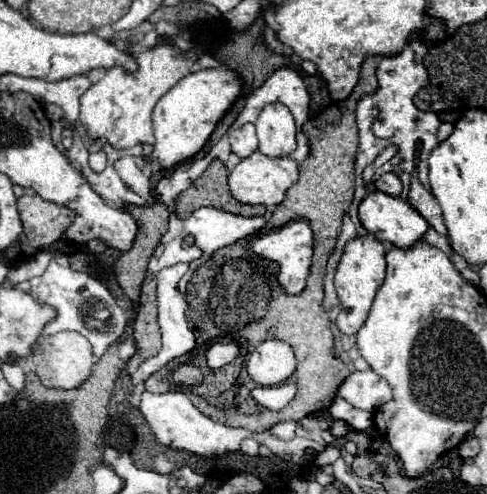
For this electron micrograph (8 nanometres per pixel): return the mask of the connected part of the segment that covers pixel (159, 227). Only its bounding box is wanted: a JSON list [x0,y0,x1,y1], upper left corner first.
[115,203,169,307]

